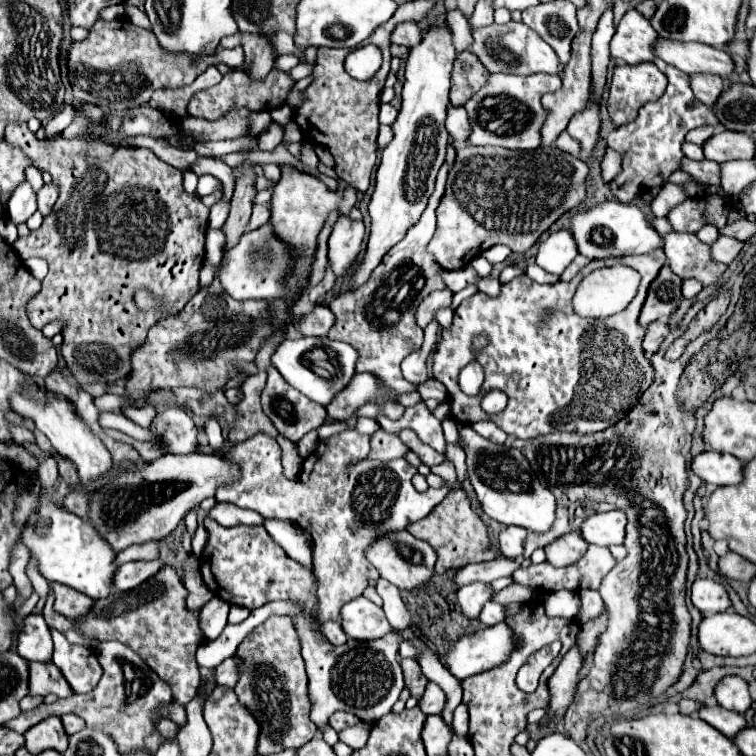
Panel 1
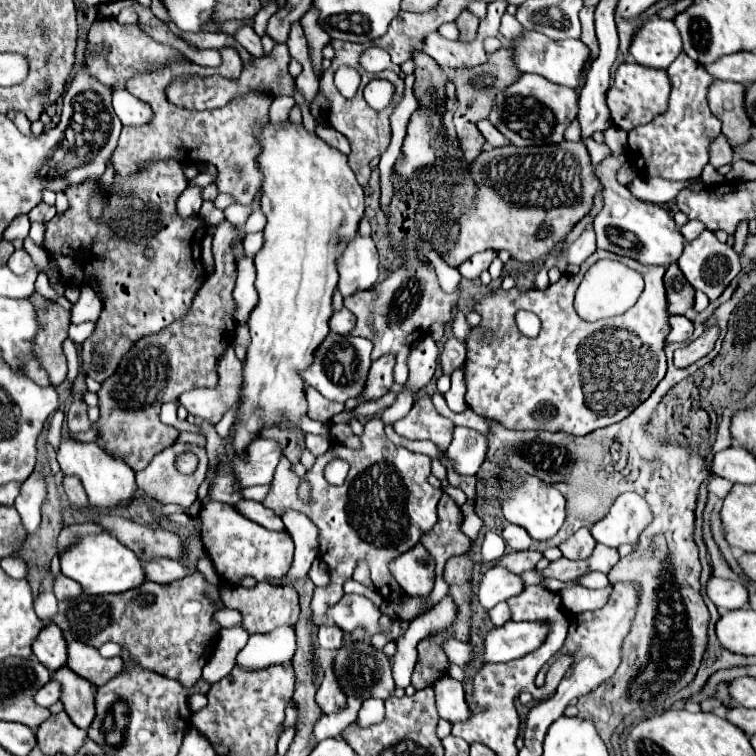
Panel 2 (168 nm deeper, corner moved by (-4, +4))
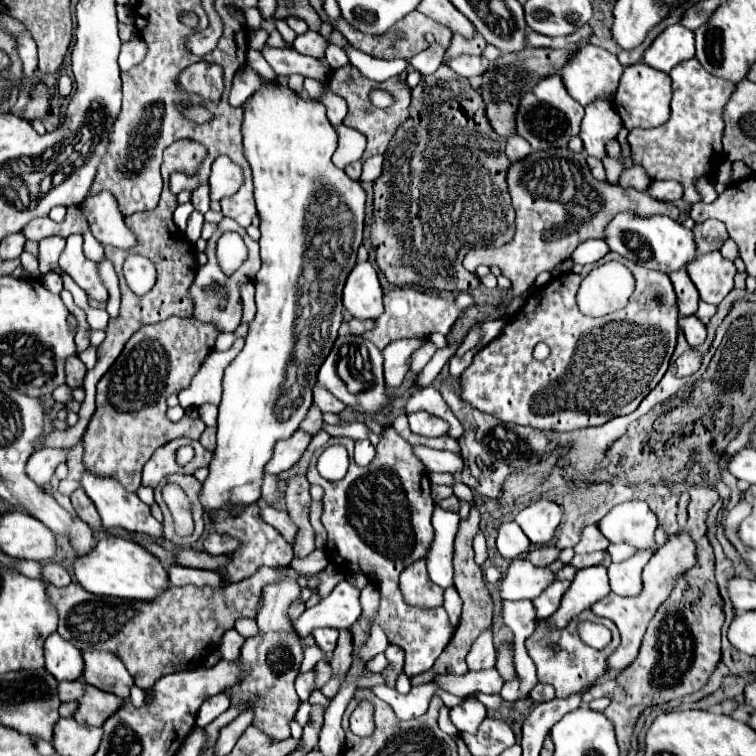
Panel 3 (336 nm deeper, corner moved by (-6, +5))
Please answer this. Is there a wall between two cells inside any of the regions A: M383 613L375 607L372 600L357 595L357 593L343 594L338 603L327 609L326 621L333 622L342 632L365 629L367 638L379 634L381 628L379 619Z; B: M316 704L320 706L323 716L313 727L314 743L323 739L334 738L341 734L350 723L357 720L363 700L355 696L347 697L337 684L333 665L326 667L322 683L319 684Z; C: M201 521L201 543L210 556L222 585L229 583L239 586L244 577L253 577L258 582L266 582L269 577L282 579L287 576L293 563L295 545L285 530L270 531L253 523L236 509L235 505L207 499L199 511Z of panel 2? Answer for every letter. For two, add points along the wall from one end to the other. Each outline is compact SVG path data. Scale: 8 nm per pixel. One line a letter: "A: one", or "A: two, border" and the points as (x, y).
A: one
B: two, border (347, 697), (341, 709), (323, 714)
C: one

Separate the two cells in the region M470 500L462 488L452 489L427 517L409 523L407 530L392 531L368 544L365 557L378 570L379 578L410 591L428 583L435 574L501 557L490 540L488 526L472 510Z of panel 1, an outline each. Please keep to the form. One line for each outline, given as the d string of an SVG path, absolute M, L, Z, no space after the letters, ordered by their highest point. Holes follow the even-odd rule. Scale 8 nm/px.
M462 488L452 489L427 517L407 526L407 531L414 538L429 543L436 550L435 574L442 575L448 570L457 570L469 564L483 563L501 557L501 553L496 551L494 543L490 540L488 526L472 510L470 500Z
M407 530L392 531L374 539L368 544L365 557L378 570L379 578L386 579L399 590L410 591L421 587L435 575L436 550L429 543L414 538Z

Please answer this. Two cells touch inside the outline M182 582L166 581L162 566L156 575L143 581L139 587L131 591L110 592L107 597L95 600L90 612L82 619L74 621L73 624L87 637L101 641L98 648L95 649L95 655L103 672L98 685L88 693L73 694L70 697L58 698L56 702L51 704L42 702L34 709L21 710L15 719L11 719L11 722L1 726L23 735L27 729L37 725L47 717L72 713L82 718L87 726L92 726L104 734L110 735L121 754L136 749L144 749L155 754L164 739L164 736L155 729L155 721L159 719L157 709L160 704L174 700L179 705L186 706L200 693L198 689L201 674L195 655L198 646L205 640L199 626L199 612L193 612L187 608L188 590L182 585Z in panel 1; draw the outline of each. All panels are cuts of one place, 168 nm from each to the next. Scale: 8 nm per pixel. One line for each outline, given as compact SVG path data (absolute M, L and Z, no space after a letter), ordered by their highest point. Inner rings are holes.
M162 566L156 575L143 581L139 587L131 591L110 592L110 595L103 599L95 600L94 606L90 612L73 624L81 633L87 637L104 641L120 641L133 649L140 658L144 659L156 675L168 683L171 687L173 700L179 705L186 706L189 701L195 699L200 693L200 676L199 666L196 660L198 646L204 640L201 627L199 626L199 612L190 611L186 605L188 590L182 585L183 581L166 581L164 577L164 567Z
M120 641L101 642L95 649L95 655L102 667L103 674L98 685L92 691L58 698L51 704L42 702L34 709L21 710L15 719L11 719L11 722L1 726L23 735L27 729L47 717L72 713L82 718L87 726L92 726L104 734L110 735L121 754L136 749L144 749L155 754L164 739L164 736L155 729L155 721L159 719L157 709L160 704L166 704L173 700L171 687L156 675L144 659L140 658L140 655Z

